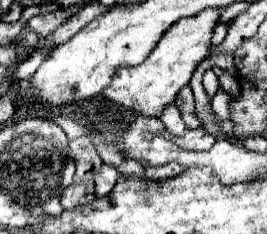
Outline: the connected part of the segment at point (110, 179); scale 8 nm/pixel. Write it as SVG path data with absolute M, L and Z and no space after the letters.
M104 164L100 168L100 172L96 174L96 196L106 196L108 192L112 192L118 176L120 176L120 172L114 166Z

